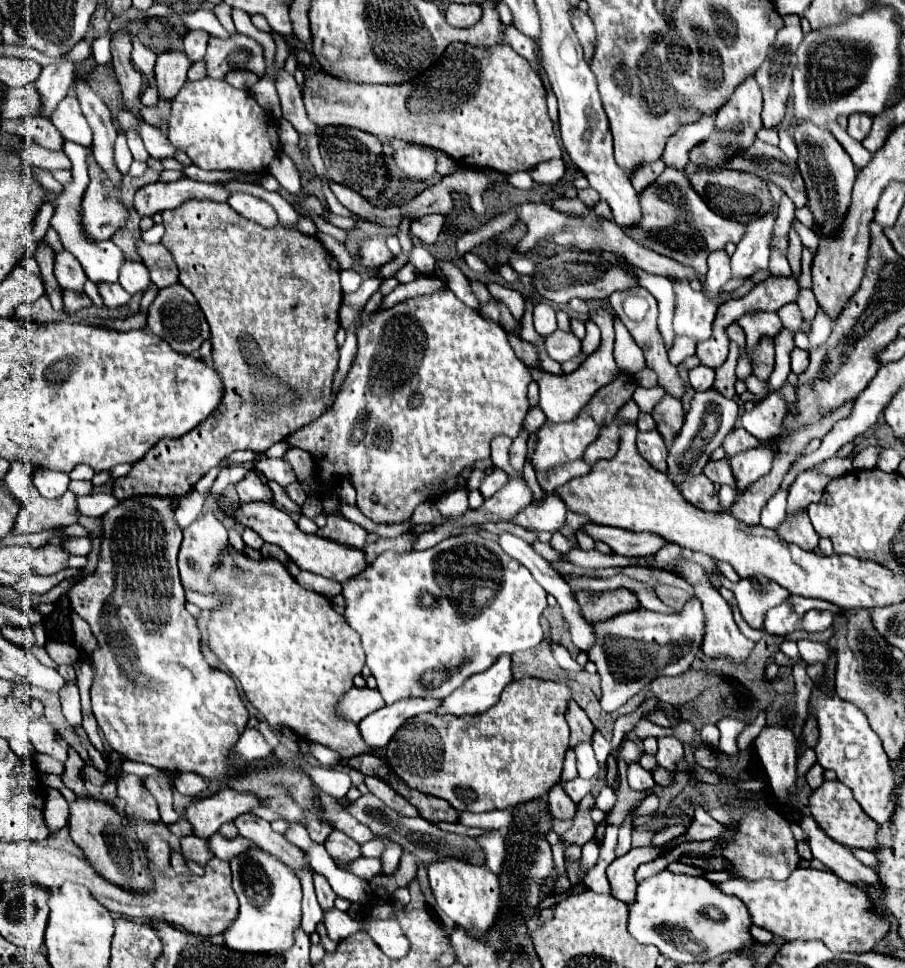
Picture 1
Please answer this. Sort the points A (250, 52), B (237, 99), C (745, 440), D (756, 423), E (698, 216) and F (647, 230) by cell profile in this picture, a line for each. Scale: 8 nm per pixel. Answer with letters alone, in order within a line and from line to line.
A
B
C
D
E F

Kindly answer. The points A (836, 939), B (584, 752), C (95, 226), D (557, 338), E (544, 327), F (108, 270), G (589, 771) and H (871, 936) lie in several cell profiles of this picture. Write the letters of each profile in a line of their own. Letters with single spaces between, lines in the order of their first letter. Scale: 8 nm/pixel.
A H
B G
C
D
E
F

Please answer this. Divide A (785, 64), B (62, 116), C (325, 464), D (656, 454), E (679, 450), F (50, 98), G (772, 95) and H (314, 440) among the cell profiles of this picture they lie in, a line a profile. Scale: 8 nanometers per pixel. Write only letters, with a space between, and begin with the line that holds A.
A G
B
C H
D
E
F

